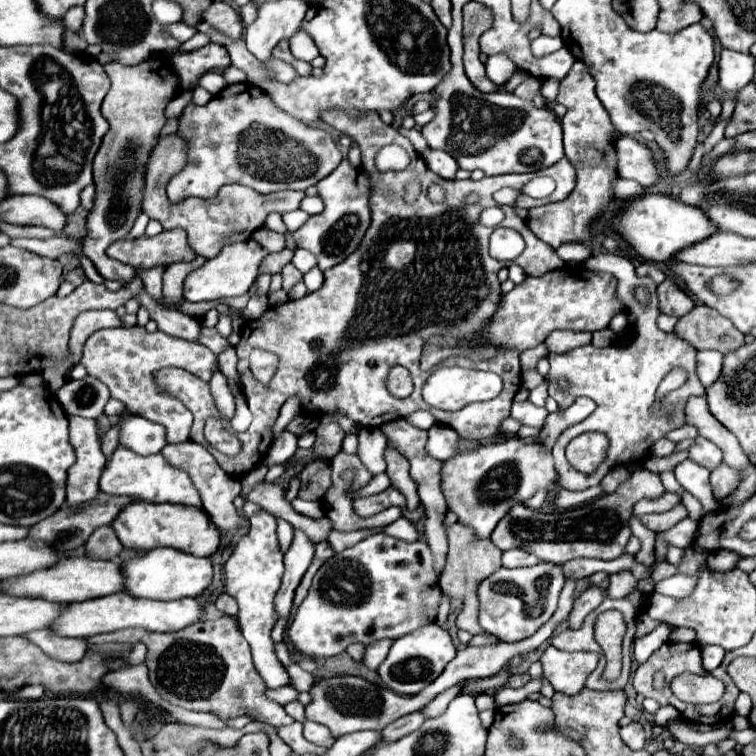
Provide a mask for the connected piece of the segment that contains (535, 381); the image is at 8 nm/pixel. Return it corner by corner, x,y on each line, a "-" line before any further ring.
536,369
522,373
522,385
524,385
528,391
532,391
534,387
538,387
542,381
544,381
544,379
542,379
542,375
540,375

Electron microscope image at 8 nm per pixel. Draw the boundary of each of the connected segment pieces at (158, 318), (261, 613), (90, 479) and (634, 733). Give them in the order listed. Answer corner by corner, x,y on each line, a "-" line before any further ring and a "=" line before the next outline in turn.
140,291
136,297
140,299
140,305
144,305
150,311
150,317
158,323
158,329
162,333
178,337
178,339
186,339
186,341
198,341
200,323
196,319
190,319
188,315
176,309
162,307
156,299
148,297
144,291
=
260,511
254,517
250,517
250,531
246,535
246,541
238,541
232,549
230,559
224,565
224,591
232,595
238,601
238,625
246,637
246,641
252,647
252,657
254,657
254,667
266,681
266,687
282,687
288,685
288,673
280,665
276,653
274,653
274,643
270,639
270,631
276,623
276,613
274,613
274,595
280,587
280,579
284,573
284,563
282,563
282,553
278,551
278,539
276,539
276,519
274,515
=
68,415
70,443
76,453
76,463
68,469
66,481
66,505
78,507
78,503
86,503
98,495
98,479
106,457
100,449
98,425
94,419
=
630,723
630,725
622,727
622,729
620,729
620,737
622,737
622,741
624,741
630,749
634,749
634,751
642,749
642,747
644,747
644,741
646,741
644,729
642,729
640,723

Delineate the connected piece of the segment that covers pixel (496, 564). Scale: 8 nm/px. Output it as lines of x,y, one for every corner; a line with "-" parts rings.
454,523
454,525
446,527
446,533
448,533
448,559
446,559
446,567
440,575
440,589
450,599
460,599
462,601
462,611
456,617
458,629
464,629
472,635
488,635
486,631
482,631
482,627
478,623
476,587
482,579
486,579
488,575
492,575
494,571
498,571
502,567
502,563
500,563
502,551
498,547
494,547
490,539
476,541
472,531
468,527
460,525
460,523

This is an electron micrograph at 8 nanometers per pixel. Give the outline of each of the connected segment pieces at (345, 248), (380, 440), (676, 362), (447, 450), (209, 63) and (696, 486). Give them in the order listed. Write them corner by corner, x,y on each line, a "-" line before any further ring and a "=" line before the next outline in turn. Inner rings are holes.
342,159
342,163
324,177
318,185
318,193
324,201
324,211
318,215
312,215
300,229
292,233
292,239
296,247
312,251
318,259
318,269
326,271
346,259
364,237
368,225
370,225
370,207
368,207
368,175
360,169
354,169
348,159
=
360,427
358,429
358,457
368,467
372,475
378,475
386,469
384,461
386,437
378,427
=
596,253
592,257
588,257
584,261
584,267
590,271
604,271
610,273
618,279
618,297
622,299
626,311
628,311
628,321
630,321
630,331
634,335
634,339
630,341
630,345
626,347
604,347
598,349
594,345
584,345
572,351
566,351
564,355
548,355
550,361
550,377
548,377
548,395
552,399
556,399
556,403
560,405
560,409
566,409
574,403
574,399
578,397
590,397
598,403
598,409
594,411
584,421
578,423
569,429
564,430
556,440
552,454
555,461
555,469
558,471
558,487
570,489
570,491
582,491
582,489
590,489
598,485
602,481
602,477
620,463
626,463
626,459
634,459
636,455
648,455
650,447
664,437
666,431
680,427
684,423
684,415
676,413
676,407
682,407
686,403
686,399
690,395
704,395
704,387
696,377
694,371
694,363
696,363
696,349
678,339
672,333
664,333
656,327
656,317
658,317
658,301
656,299
656,285
650,277
636,277
634,273
634,265
630,259
620,257
616,253
-
636,287
646,287
646,291
650,293
650,301
644,305
636,299
634,289
-
680,367
688,373
690,383
684,383
680,389
670,391
664,401
662,401
662,409
658,415
650,415
650,405
654,403
654,393
656,387
660,385
660,381
674,369
-
564,377
570,381
570,389
568,391
560,391
554,385
554,379
-
598,431
604,435
610,435
610,451
606,455
606,459
600,463
600,467
594,473
582,473
576,471
574,467
569,465
565,450
568,443
578,435
589,432
=
434,425
428,431
428,441
426,441
426,453
430,457
436,457
438,461
446,461
448,457
452,457
454,449
460,447
460,443
464,447
478,447
480,443
476,441
466,441
462,437
458,437
458,433
446,425
=
208,43
196,51
188,53
176,53
170,59
174,75
180,81
182,91
192,91
194,85
198,85
200,77
206,71
220,69
220,67
230,67
230,57
226,49
222,49
216,43
=
686,459
682,463
676,465
674,469
678,483
692,493
702,505
704,505
704,513
714,513
718,509
718,503
714,503
714,495
712,495
712,487
708,481
708,469

